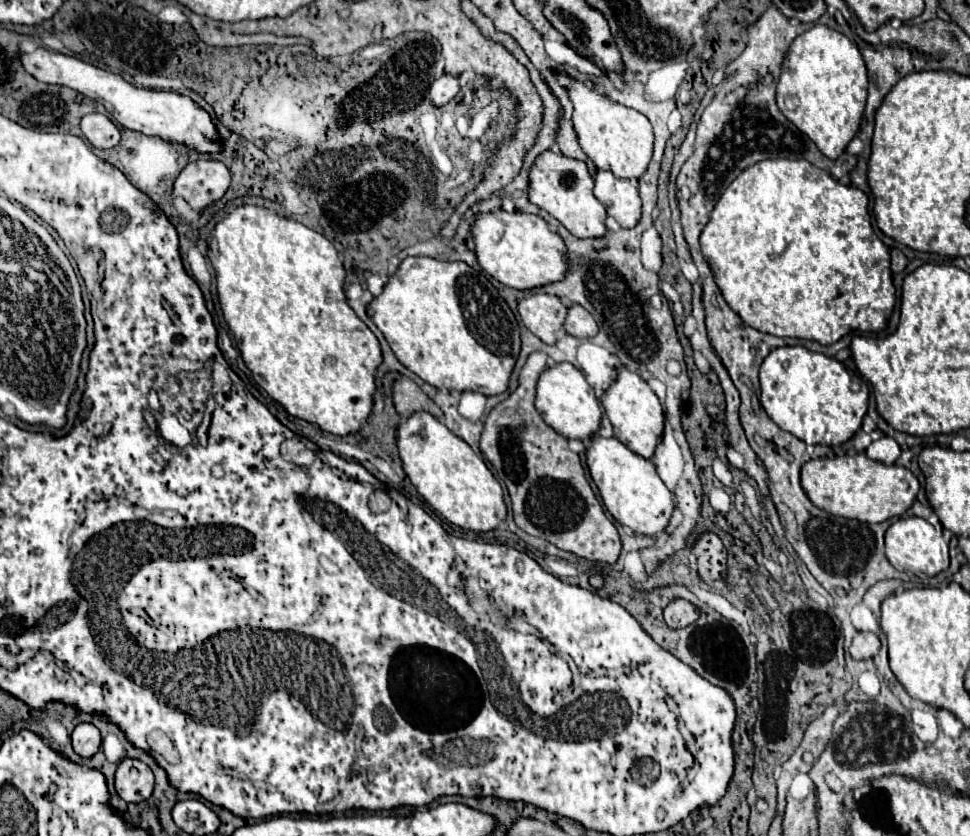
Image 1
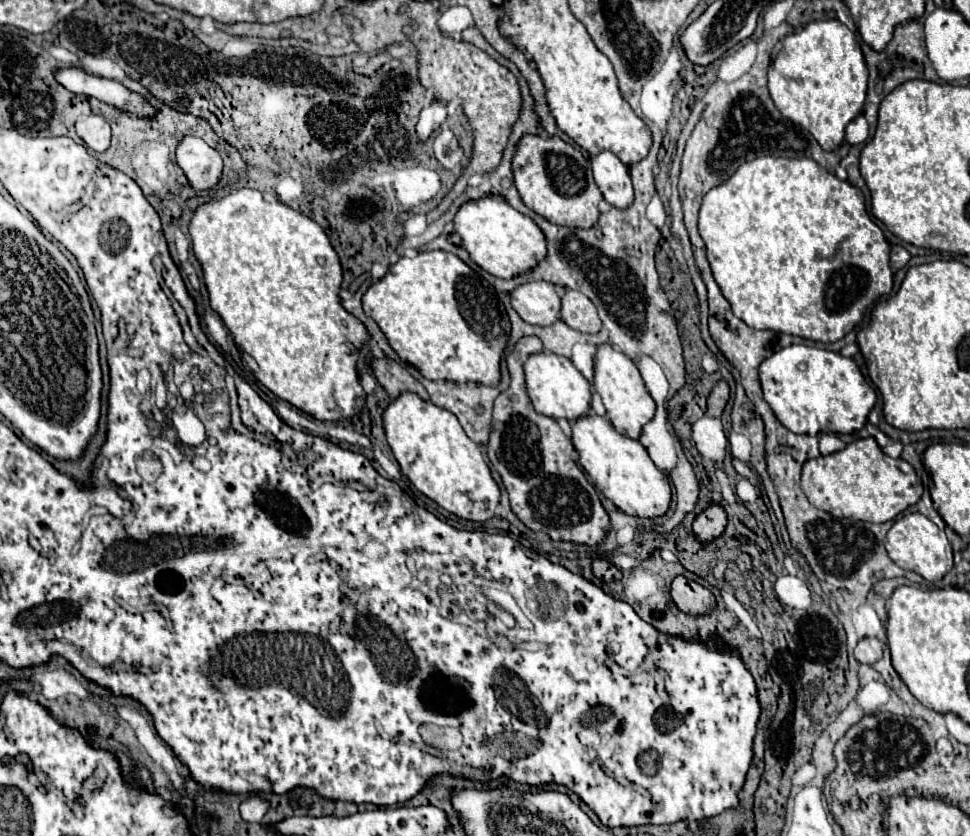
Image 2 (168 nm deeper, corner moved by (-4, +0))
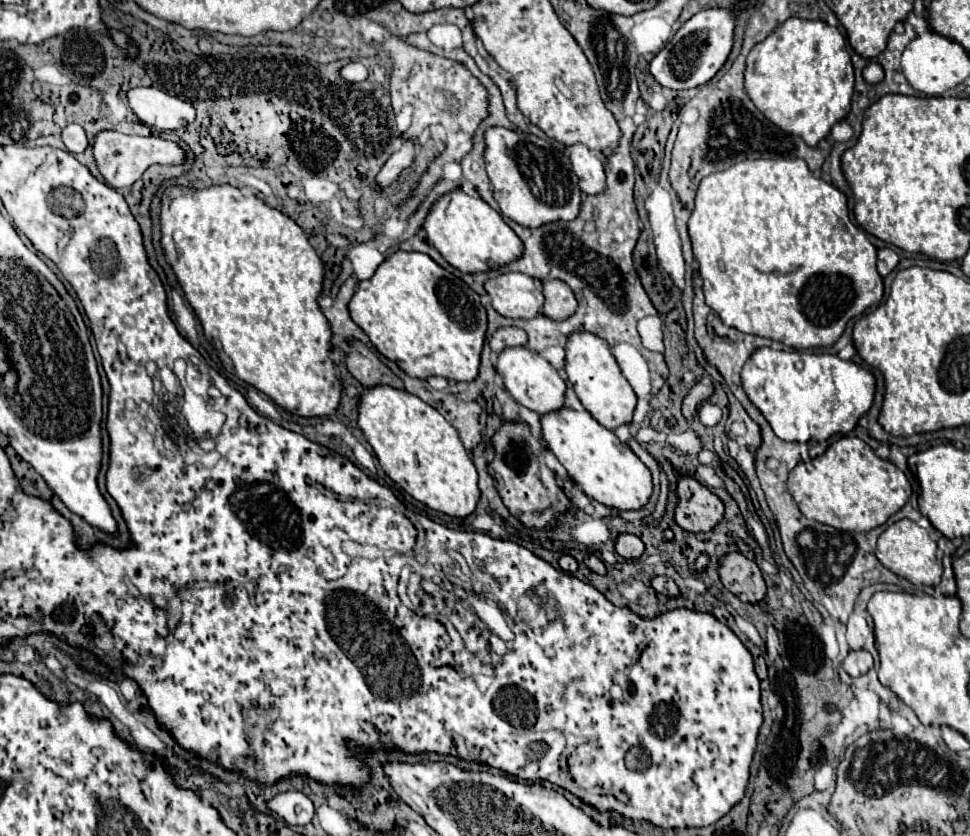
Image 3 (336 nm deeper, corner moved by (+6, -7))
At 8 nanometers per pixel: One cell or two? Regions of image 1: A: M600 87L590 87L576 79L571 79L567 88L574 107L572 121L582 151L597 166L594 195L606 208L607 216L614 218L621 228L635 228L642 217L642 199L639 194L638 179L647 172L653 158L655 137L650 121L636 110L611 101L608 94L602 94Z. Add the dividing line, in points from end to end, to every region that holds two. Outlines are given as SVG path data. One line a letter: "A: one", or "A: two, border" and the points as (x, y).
A: two, border (597, 171), (607, 169), (617, 177), (625, 177), (636, 182)

